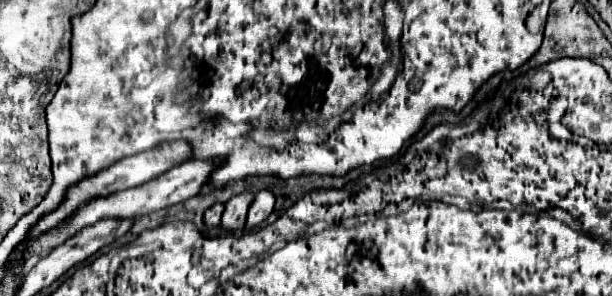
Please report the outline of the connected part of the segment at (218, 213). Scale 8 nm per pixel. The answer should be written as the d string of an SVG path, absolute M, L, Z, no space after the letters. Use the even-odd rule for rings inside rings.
M213 204L207 212L205 212L205 224L207 226L217 226L221 222L223 216L223 204Z

